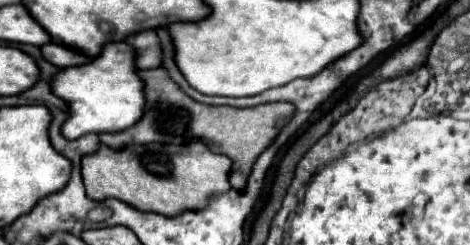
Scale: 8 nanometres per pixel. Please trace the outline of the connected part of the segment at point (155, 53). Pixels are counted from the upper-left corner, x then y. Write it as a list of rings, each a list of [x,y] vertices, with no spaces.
[[[154,30],[128,36],[126,42],[136,48],[136,52],[138,52],[136,66],[140,70],[160,68],[162,66],[162,44],[160,44],[160,38],[158,38],[158,34]]]

